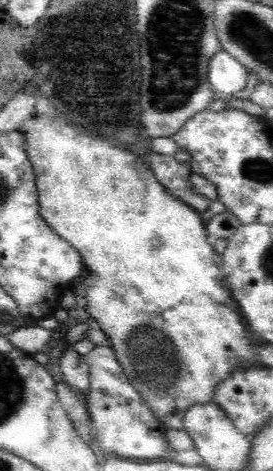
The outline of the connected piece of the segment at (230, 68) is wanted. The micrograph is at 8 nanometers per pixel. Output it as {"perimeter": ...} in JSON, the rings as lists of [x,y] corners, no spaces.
{"perimeter":[[[223,50],[210,60],[207,69],[212,91],[227,95],[243,92],[247,88],[248,75],[247,68]]]}

